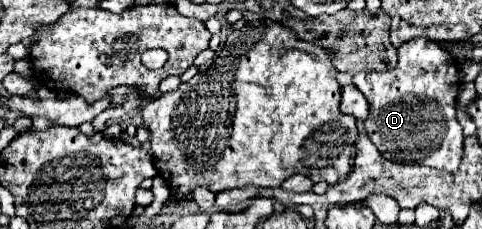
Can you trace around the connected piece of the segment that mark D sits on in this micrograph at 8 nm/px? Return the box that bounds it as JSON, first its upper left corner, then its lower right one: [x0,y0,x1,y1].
[353,38,463,172]

